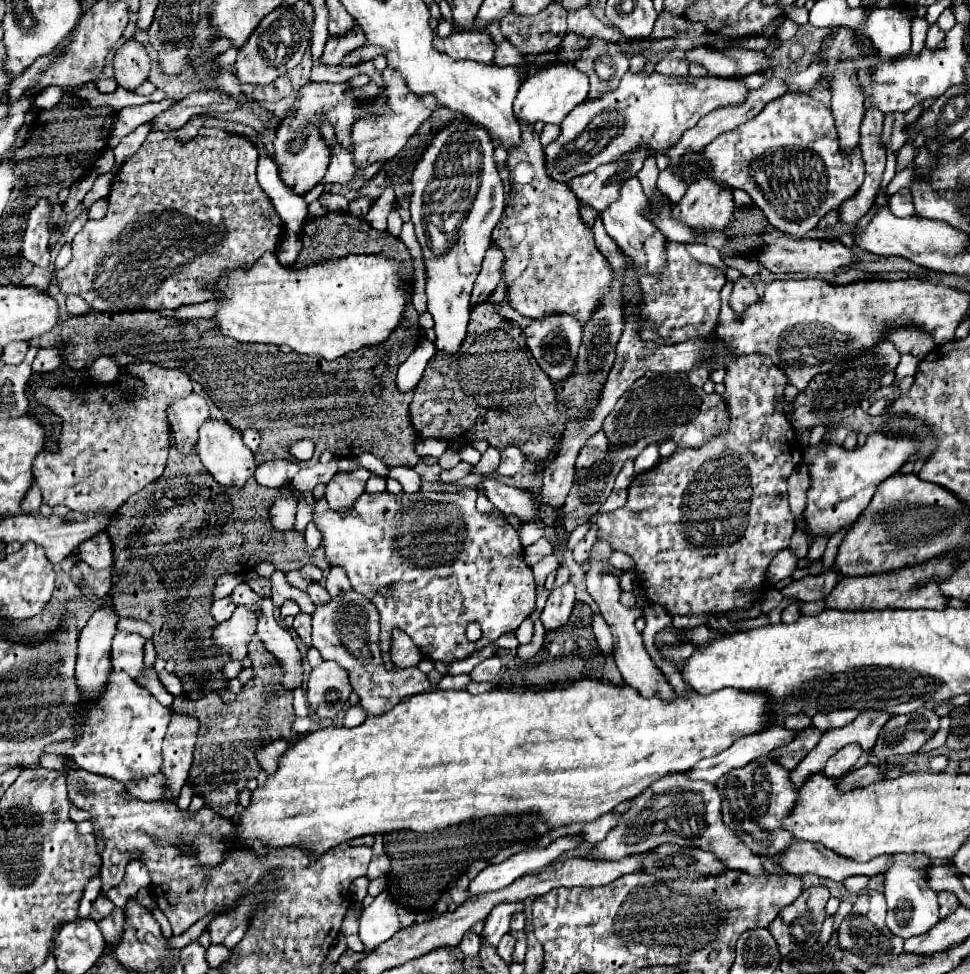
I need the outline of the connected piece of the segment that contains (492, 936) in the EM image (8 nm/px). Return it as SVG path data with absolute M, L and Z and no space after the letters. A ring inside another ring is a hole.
M502 902L496 908L492 908L492 912L486 918L486 926L482 936L486 936L488 944L496 946L500 942L500 936L504 936L510 930L510 920L516 912L524 912L524 902Z

